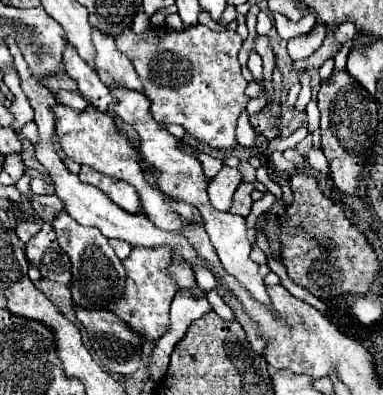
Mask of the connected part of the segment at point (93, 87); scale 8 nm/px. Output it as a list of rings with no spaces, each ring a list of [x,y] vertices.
[[[67,42],[65,52],[63,52],[63,62],[65,62],[65,70],[67,74],[79,84],[81,94],[93,102],[93,106],[105,114],[109,112],[109,104],[113,104],[113,96],[109,92],[109,88],[105,88],[105,84],[101,84],[97,72],[93,68],[89,68],[81,56],[77,54],[77,50]]]

